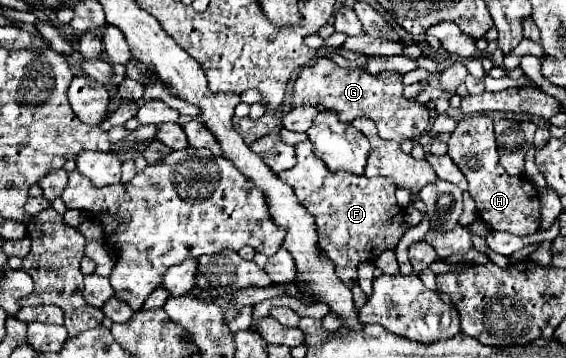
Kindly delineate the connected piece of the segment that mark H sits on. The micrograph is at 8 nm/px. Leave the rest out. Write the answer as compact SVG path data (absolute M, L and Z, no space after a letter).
M488 115L470 117L458 121L456 129L450 133L448 155L460 167L468 179L468 191L476 201L476 209L482 221L486 221L492 231L508 231L514 235L532 235L540 227L540 199L536 187L522 177L510 177L498 163L494 121Z

